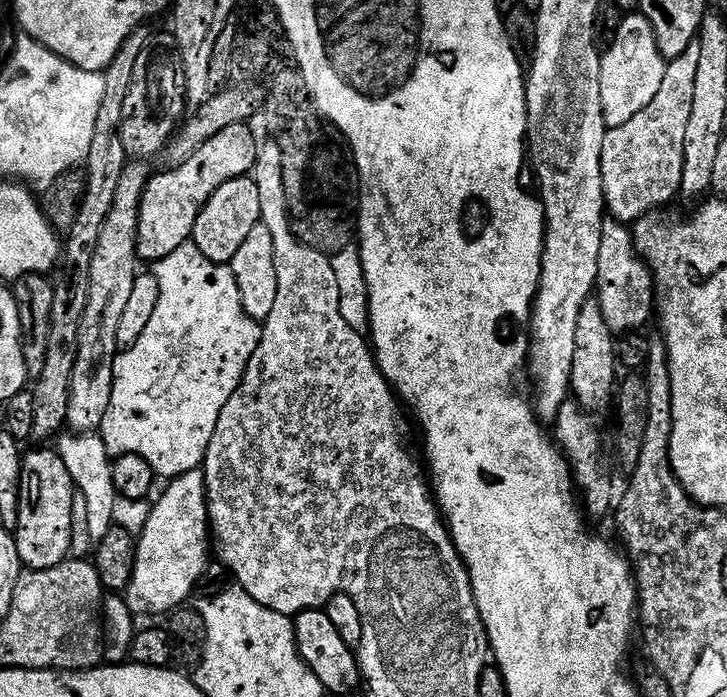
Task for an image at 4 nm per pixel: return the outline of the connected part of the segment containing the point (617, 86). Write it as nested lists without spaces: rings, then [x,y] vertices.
[[[628,14],[616,32],[616,41],[603,53],[600,62],[600,85],[602,86],[602,114],[605,129],[626,126],[634,114],[642,114],[654,94],[662,86],[666,58],[660,53],[654,30],[650,22],[639,14]]]

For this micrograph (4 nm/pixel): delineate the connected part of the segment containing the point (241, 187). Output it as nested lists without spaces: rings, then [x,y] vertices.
[[[251,175],[234,178],[230,182],[218,186],[218,190],[214,190],[214,194],[204,204],[204,209],[200,211],[198,218],[194,222],[191,243],[196,244],[198,250],[202,250],[202,254],[206,254],[206,258],[210,258],[210,262],[231,265],[234,254],[238,254],[238,249],[242,247],[242,242],[246,242],[246,237],[250,235],[250,230],[254,230],[254,226],[258,226],[262,222],[260,219],[261,210],[262,198],[258,194],[255,179]]]

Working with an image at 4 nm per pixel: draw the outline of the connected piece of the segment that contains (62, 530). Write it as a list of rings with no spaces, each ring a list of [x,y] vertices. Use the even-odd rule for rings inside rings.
[[[40,448],[37,452],[25,451],[22,463],[24,472],[20,475],[20,517],[14,529],[17,554],[20,556],[20,564],[25,569],[46,570],[69,559],[72,550],[72,511],[76,489],[59,451],[52,449],[51,452],[48,448]]]

